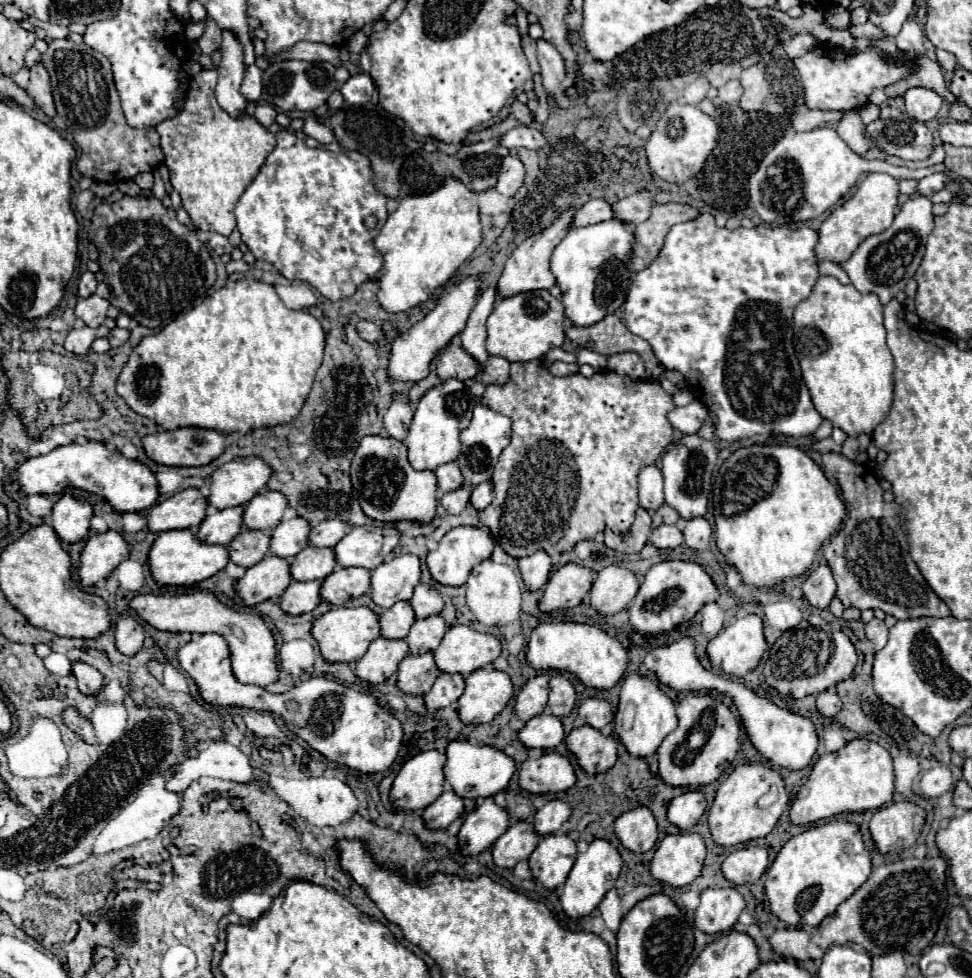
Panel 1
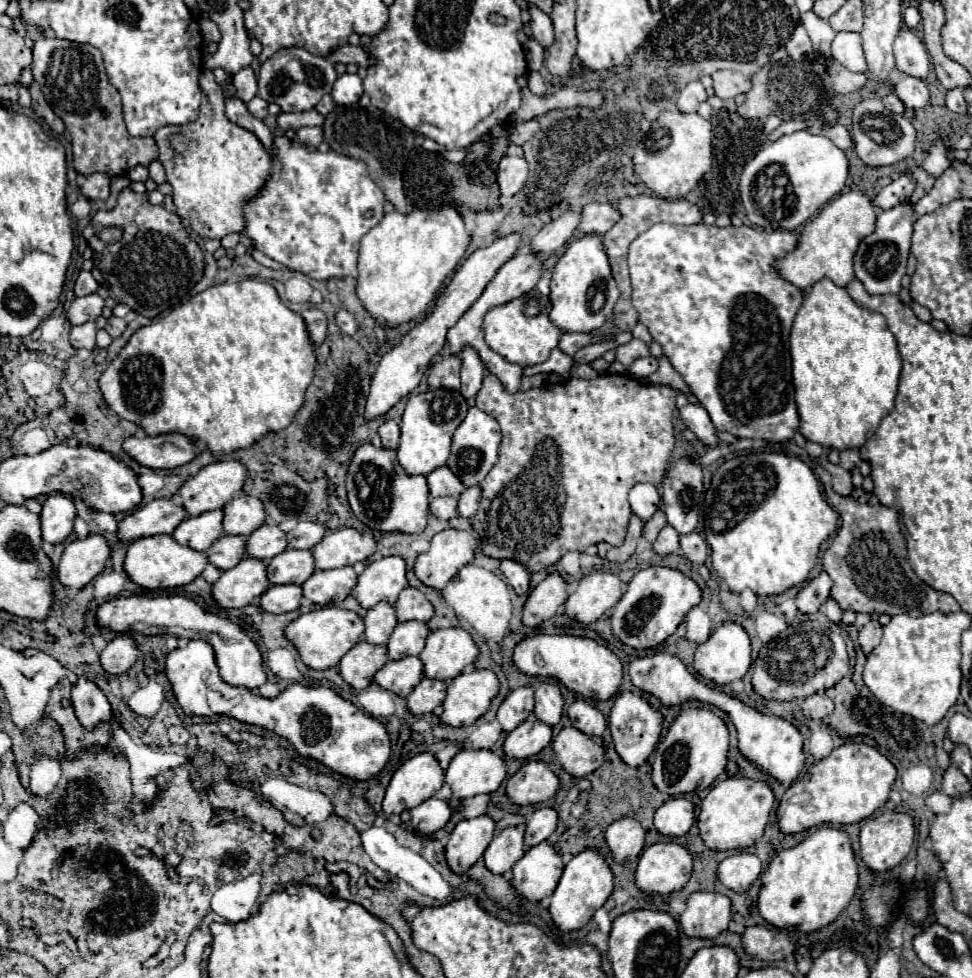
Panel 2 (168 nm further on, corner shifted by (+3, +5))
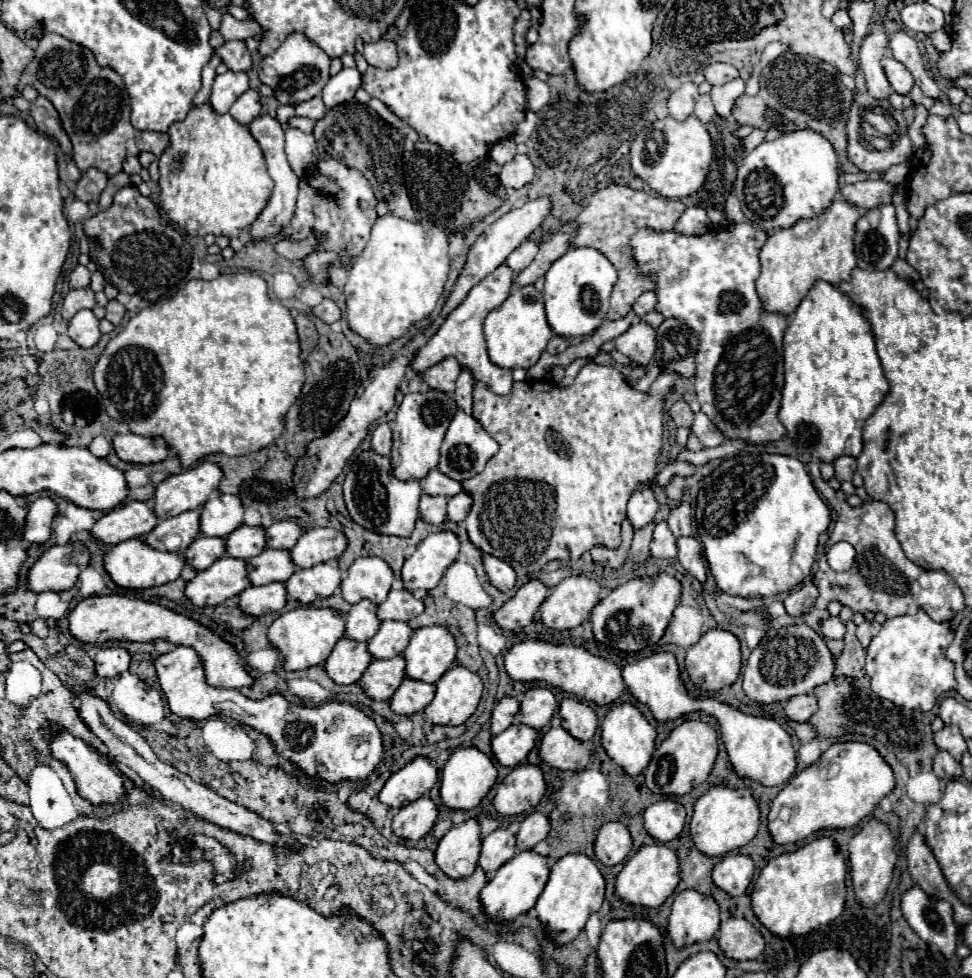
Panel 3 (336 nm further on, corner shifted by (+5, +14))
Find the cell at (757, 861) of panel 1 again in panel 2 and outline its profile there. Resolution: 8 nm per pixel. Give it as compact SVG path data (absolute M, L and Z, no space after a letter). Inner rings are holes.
M741 851L741 853L725 857L719 863L717 877L725 887L729 887L733 891L747 891L751 887L751 883L759 877L761 869L763 869L763 865L755 853Z

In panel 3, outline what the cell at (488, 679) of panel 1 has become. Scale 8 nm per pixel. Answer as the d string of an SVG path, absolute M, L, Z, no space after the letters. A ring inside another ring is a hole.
M451 666L435 682L435 698L425 708L425 718L431 724L459 726L475 712L483 692L481 678L463 668Z

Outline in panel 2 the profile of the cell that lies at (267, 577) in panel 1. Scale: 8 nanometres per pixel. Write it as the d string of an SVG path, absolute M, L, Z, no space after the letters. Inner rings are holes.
M255 557L227 569L213 585L213 597L225 609L239 609L257 601L269 589L267 563Z

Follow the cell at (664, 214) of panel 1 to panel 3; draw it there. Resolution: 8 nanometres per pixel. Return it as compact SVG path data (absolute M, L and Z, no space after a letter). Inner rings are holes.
M613 184L613 186L601 188L599 192L595 192L591 196L591 202L577 216L577 234L569 242L569 248L589 246L589 248L599 250L601 254L605 254L609 258L609 262L615 266L615 270L619 274L617 282L613 286L613 294L611 294L611 308L607 312L609 320L625 318L627 312L631 310L631 304L643 292L655 288L655 278L647 276L647 274L641 274L635 260L633 260L633 256L631 256L631 246L629 246L631 236L643 226L647 226L655 232L673 230L673 224L683 214L683 210L685 210L685 204L679 202L679 200L655 198L655 196L645 194L645 192L631 190L629 186Z

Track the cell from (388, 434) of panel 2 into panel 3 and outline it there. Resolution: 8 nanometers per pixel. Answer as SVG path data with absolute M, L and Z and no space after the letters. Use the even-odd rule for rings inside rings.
M379 424L373 430L371 450L381 454L381 456L389 456L391 454L391 428L389 428L389 424Z

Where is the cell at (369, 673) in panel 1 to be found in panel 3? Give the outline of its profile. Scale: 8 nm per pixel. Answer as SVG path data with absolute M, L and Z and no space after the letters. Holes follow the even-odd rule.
M341 638L325 662L325 672L335 684L355 684L365 668L371 664L367 644Z

